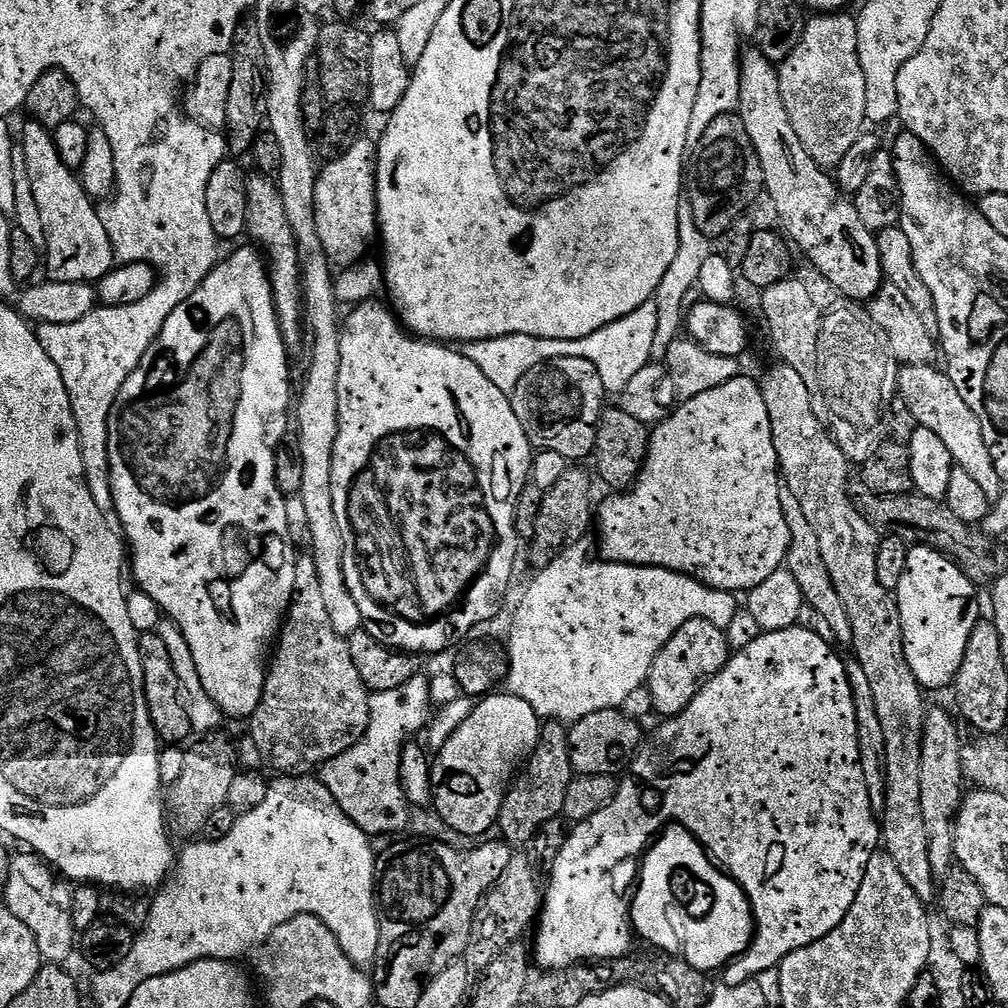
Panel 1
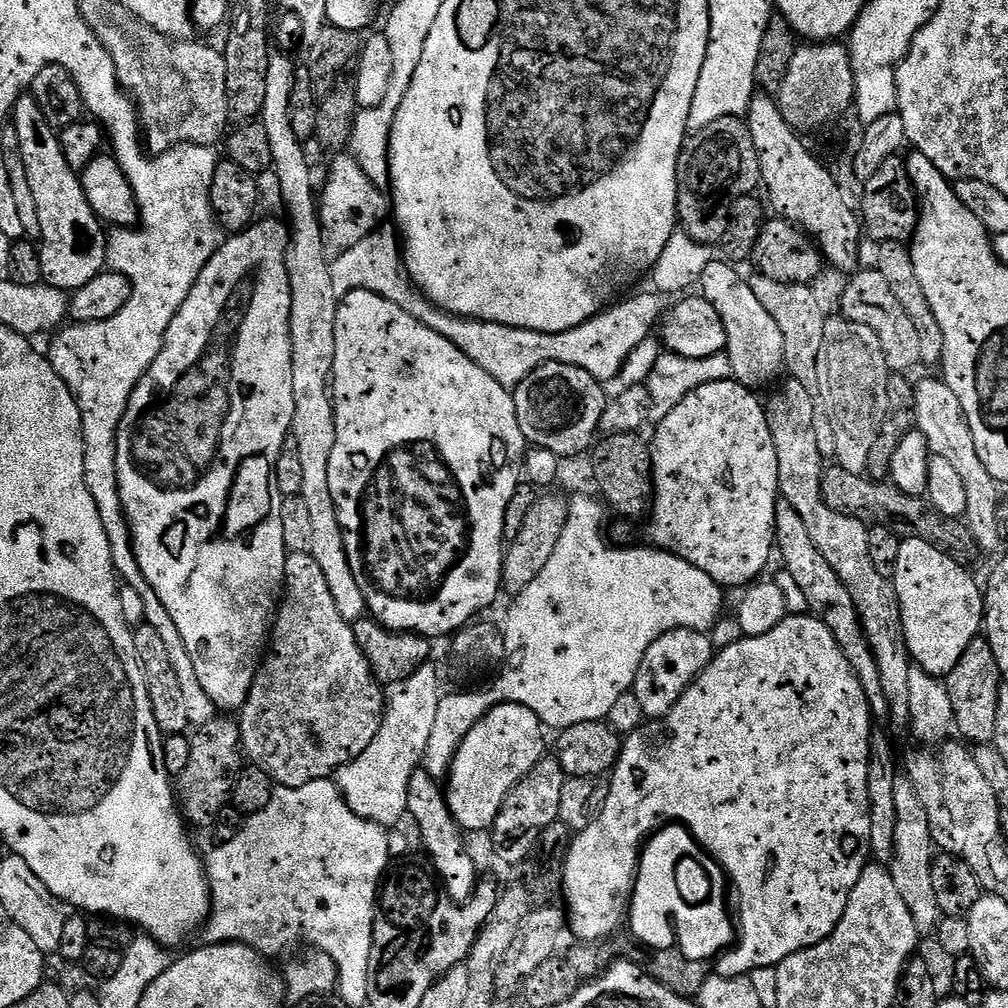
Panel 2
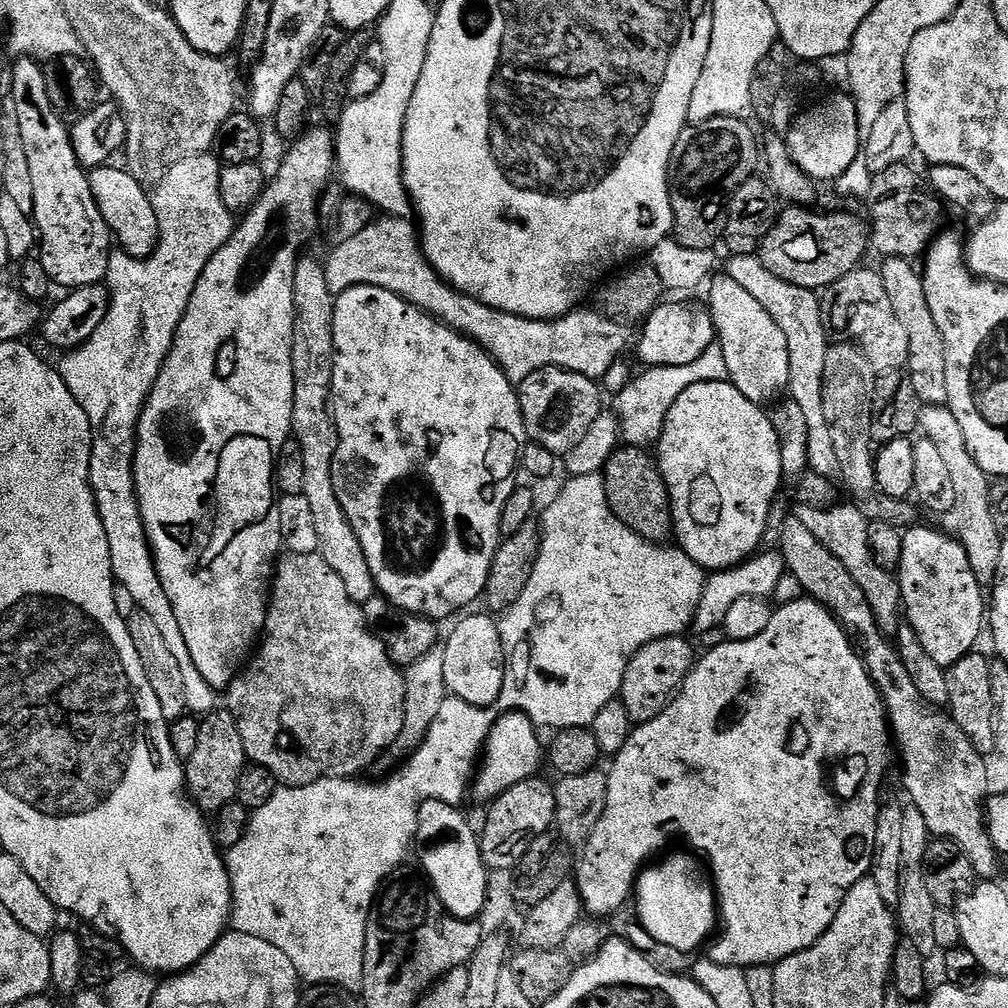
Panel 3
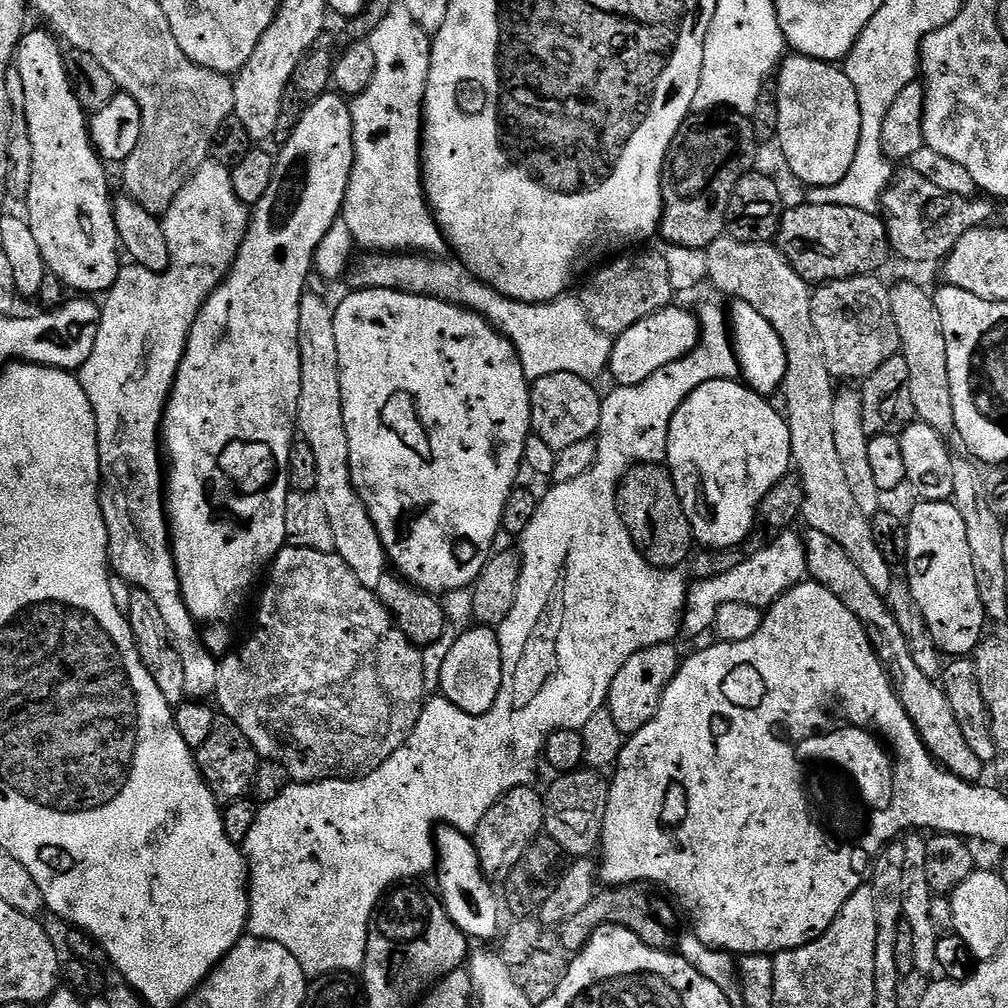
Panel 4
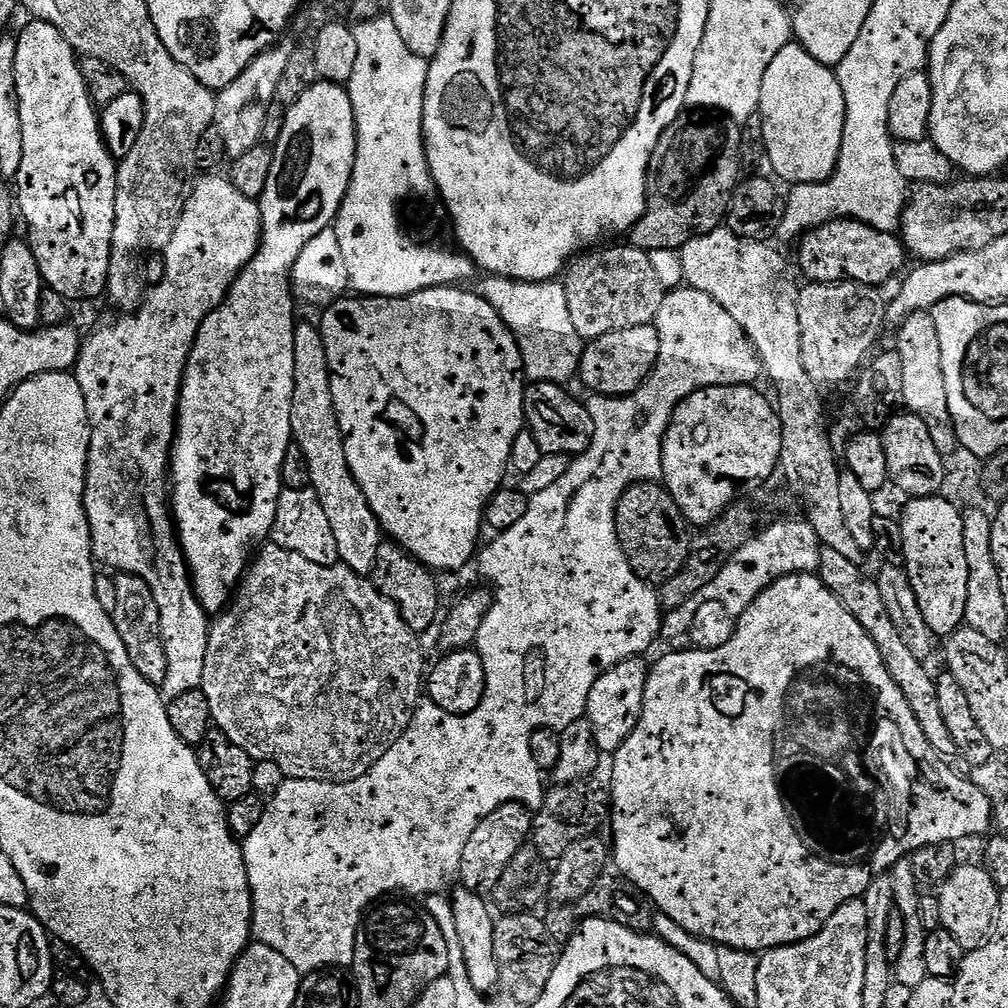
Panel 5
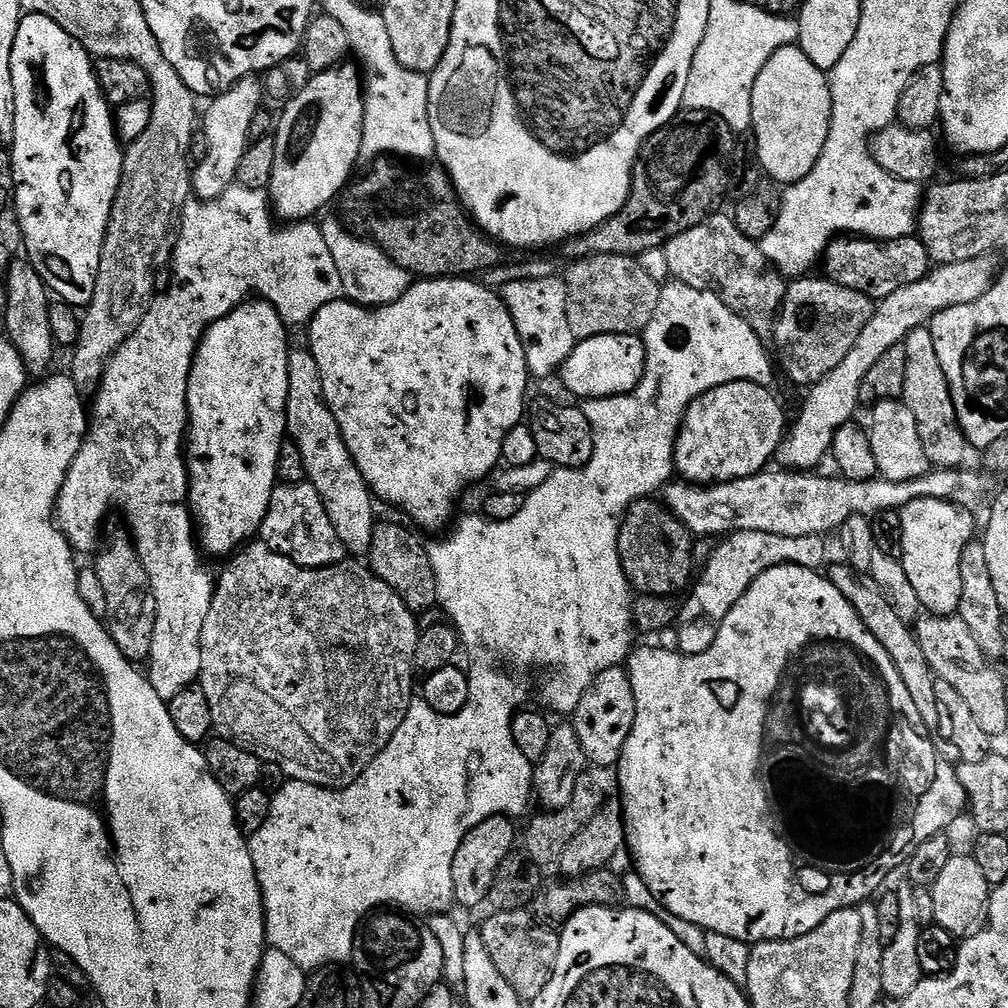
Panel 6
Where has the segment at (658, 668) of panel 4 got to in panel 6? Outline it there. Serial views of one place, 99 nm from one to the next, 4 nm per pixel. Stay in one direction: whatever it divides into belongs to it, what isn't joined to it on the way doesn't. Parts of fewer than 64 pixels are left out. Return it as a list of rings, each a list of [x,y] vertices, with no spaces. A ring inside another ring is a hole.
[[[623,667],[608,668],[598,674],[598,678],[594,678],[570,716],[572,729],[578,734],[578,742],[582,742],[582,750],[589,765],[597,764],[600,768],[608,768],[611,764],[612,767],[619,765],[624,743],[626,738],[630,738],[630,730],[634,726],[635,713],[634,690]]]

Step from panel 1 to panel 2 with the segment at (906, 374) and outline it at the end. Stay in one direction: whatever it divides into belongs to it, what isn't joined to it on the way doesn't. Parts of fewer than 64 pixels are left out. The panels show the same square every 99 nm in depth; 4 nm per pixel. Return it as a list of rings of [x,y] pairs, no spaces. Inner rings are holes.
[[[943,379],[924,380],[916,388],[916,424],[915,427],[926,438],[928,450],[932,456],[946,458],[950,466],[966,482],[966,510],[962,520],[972,535],[972,543],[980,552],[1001,551],[1002,537],[999,534],[998,510],[1002,499],[1002,485],[995,480],[982,466],[982,458],[978,458],[978,450],[974,446],[974,434],[970,434],[970,426],[966,422],[966,414],[962,410],[962,402],[954,395],[954,390],[945,384]]]

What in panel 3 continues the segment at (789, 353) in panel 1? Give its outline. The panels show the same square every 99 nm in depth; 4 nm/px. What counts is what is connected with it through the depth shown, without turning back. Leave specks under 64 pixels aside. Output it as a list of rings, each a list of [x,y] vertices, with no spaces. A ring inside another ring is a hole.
[[[732,256],[726,275],[738,282],[778,322],[778,330],[786,334],[786,346],[790,350],[790,378],[787,391],[790,398],[802,408],[808,427],[808,468],[829,478],[838,472],[838,458],[834,454],[834,438],[824,417],[824,371],[826,354],[830,347],[830,336],[822,322],[820,296],[813,289],[799,288],[766,270],[766,266],[755,256]]]

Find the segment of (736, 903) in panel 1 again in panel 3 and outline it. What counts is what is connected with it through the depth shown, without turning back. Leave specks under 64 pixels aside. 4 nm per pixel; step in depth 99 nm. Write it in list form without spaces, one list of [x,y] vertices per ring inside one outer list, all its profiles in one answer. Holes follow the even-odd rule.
[[[676,852],[673,856],[665,855],[661,864],[653,863],[641,871],[636,877],[634,904],[636,900],[635,915],[641,926],[655,940],[666,942],[666,946],[674,946],[674,950],[692,954],[708,935],[713,935],[717,927],[718,901],[715,891],[709,887],[710,880],[705,875],[705,865],[695,855],[684,852]]]

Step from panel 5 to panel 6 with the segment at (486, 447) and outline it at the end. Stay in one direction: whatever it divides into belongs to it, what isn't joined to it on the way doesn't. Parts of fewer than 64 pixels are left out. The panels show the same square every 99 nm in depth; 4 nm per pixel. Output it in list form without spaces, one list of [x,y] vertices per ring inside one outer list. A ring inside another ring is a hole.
[[[424,278],[405,290],[402,298],[384,304],[381,308],[366,308],[363,304],[353,304],[347,298],[330,302],[316,312],[314,322],[307,325],[306,331],[308,331],[307,347],[315,352],[314,362],[318,362],[324,401],[338,422],[340,437],[350,450],[362,478],[368,483],[368,491],[377,501],[385,500],[386,503],[401,508],[413,520],[411,523],[417,529],[444,527],[447,529],[453,519],[452,511],[456,508],[456,499],[471,484],[476,484],[484,478],[486,480],[497,471],[501,463],[502,442],[506,442],[506,434],[510,434],[510,430],[521,424],[526,416],[524,399],[528,396],[530,373],[526,354],[522,350],[522,338],[518,338],[514,318],[503,299],[487,284],[476,278]]]

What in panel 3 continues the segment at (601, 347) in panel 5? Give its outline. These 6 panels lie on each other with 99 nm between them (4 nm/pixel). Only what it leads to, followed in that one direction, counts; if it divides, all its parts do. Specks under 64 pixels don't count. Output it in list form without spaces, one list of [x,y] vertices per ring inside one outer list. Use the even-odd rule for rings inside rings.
[[[661,302],[643,321],[644,329],[640,332],[640,345],[636,352],[648,368],[665,368],[666,366],[686,366],[698,362],[711,344],[717,343],[716,327],[712,313],[707,307],[696,304],[668,304]]]

